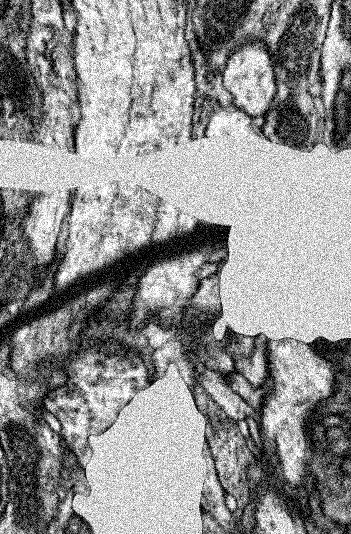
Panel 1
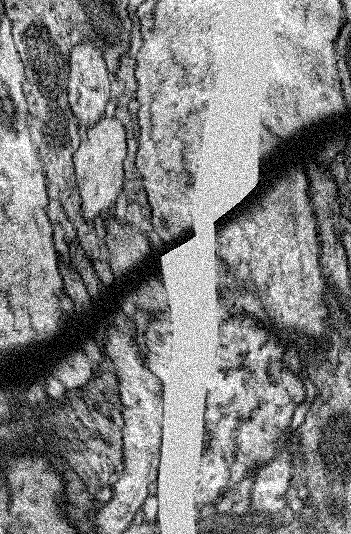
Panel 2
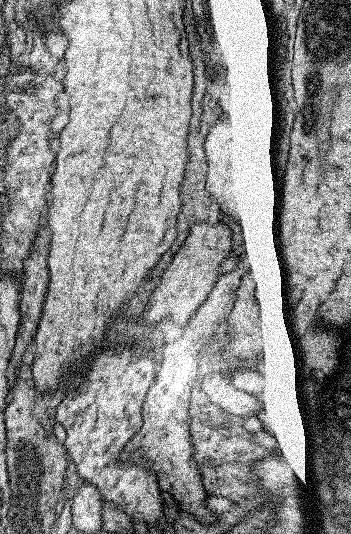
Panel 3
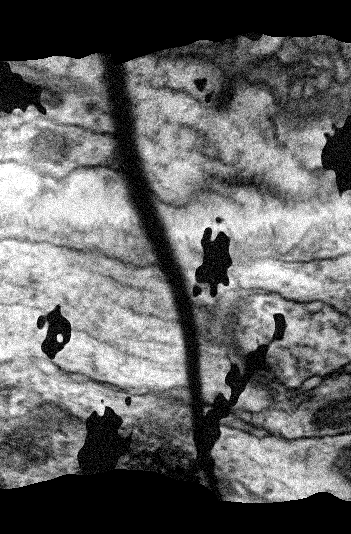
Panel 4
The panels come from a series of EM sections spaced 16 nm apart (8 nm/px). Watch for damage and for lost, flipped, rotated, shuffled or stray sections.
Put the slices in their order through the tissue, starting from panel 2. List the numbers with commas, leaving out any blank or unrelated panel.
2, 1, 4, 3

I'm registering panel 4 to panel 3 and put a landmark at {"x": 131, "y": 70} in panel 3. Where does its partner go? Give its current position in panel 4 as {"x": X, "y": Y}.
{"x": 0, "y": 301}

